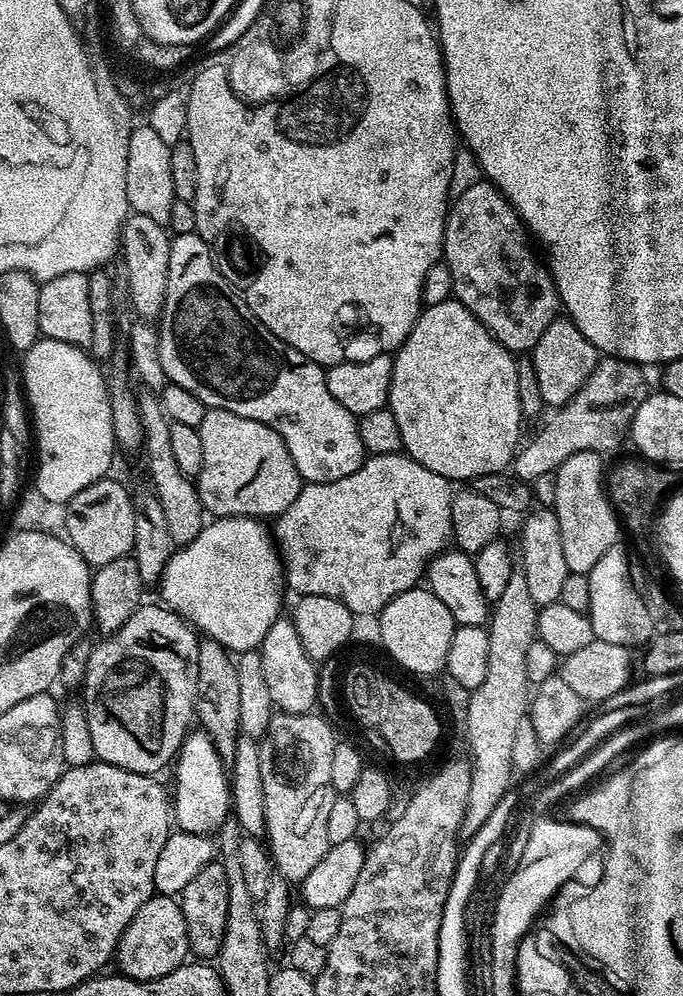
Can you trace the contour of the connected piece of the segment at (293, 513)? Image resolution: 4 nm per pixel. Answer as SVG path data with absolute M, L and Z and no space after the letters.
M403 451L369 455L364 464L358 466L358 470L354 470L354 474L346 474L346 478L338 478L338 482L305 483L301 487L298 498L294 498L294 502L286 506L286 510L274 520L274 539L284 566L287 587L291 591L293 588L297 597L329 596L340 600L355 615L379 614L398 594L417 587L425 579L425 569L428 564L453 543L450 518L453 491L453 485L446 478L442 478L442 474L434 474L434 470L426 470L426 466L414 462L414 458L410 458Z

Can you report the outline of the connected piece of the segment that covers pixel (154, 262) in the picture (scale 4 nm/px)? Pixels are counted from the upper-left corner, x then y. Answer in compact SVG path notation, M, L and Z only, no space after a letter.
M135 214L129 215L120 229L122 260L130 270L131 307L136 307L136 316L156 318L164 311L166 286L168 285L168 263L170 262L170 232L165 225Z

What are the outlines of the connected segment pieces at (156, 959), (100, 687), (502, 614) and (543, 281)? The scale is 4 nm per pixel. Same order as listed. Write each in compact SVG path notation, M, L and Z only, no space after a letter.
M154 894L144 903L142 910L134 914L130 926L126 926L114 960L120 963L119 971L123 975L135 980L153 980L185 964L189 956L186 918L182 916L179 899Z
M141 603L114 635L104 636L101 644L99 641L93 647L82 685L82 707L90 726L90 739L94 741L96 760L143 776L160 774L167 764L169 767L175 761L184 737L194 724L199 686L197 633L183 616L163 603L148 603Z
M520 566L513 567L508 585L490 608L486 627L490 638L490 659L482 686L471 692L469 698L469 722L466 729L468 752L472 773L470 774L470 798L466 798L466 814L460 827L461 837L470 838L482 830L486 818L494 806L509 795L514 777L512 766L513 739L517 725L530 712L530 685L526 678L526 653L530 642L538 637L538 614L540 608L534 602L526 582L526 574Z
M480 178L477 184L464 188L460 197L451 201L444 223L444 250L442 263L450 270L452 295L505 350L513 354L531 353L546 326L554 322L561 311L560 296L552 281L552 273L543 263L536 261L537 249L530 239L526 226L511 204L496 191L495 184Z

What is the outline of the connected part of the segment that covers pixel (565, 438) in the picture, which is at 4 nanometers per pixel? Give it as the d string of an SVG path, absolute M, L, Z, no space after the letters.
M623 358L601 359L577 393L569 401L566 401L563 407L553 411L553 416L548 421L545 419L539 425L539 427L541 426L540 433L528 445L525 443L513 456L510 465L511 475L517 480L531 482L538 478L538 474L555 472L557 468L562 466L562 462L566 462L566 458L570 458L570 454L578 454L579 452L608 454L611 448L618 447L623 440L625 443L638 406L642 406L642 402L650 394L650 387L648 388L648 380L644 377L644 372L645 369L641 365L631 364L630 361Z

